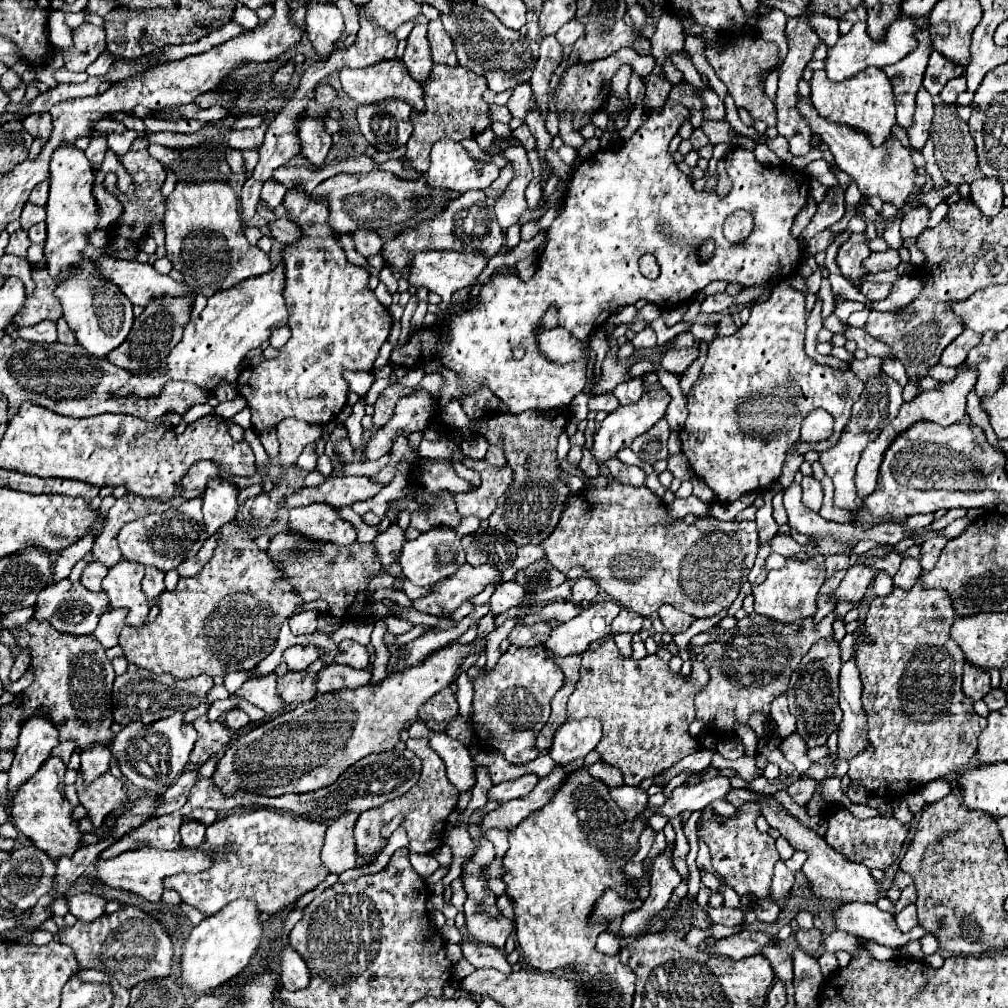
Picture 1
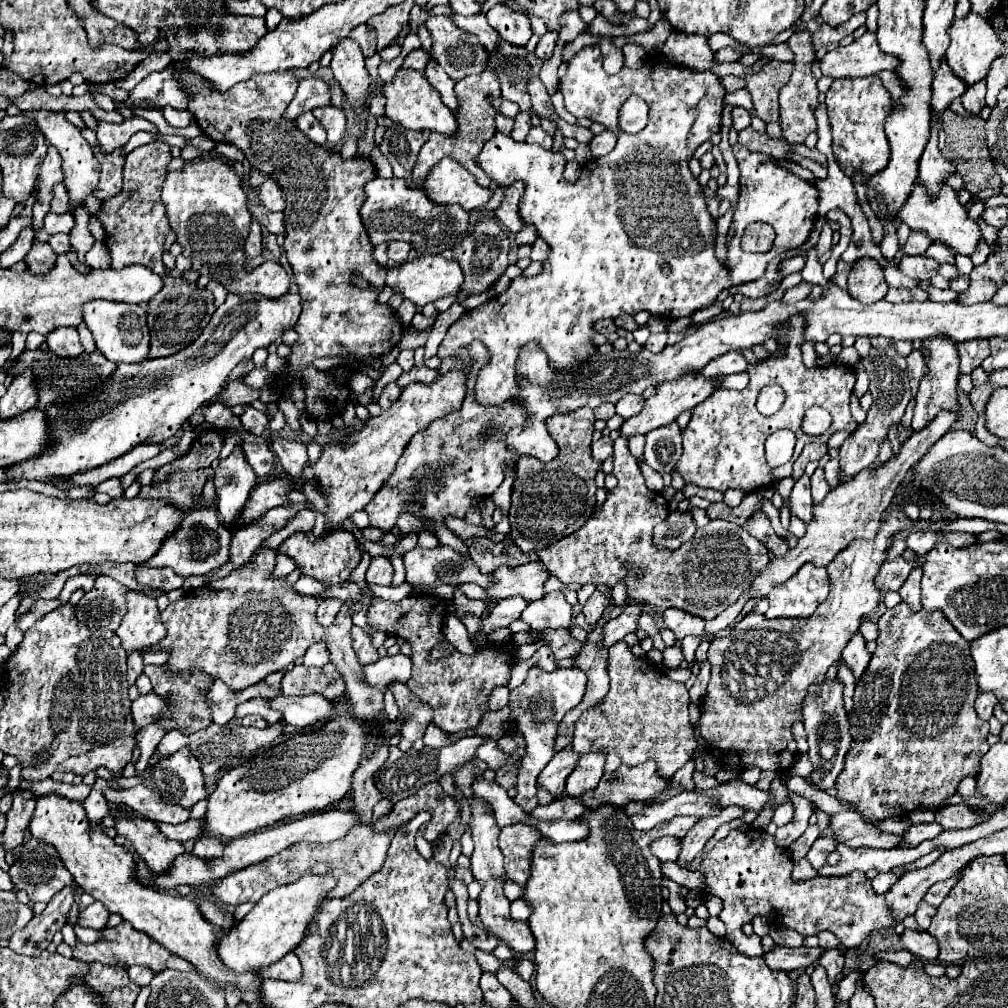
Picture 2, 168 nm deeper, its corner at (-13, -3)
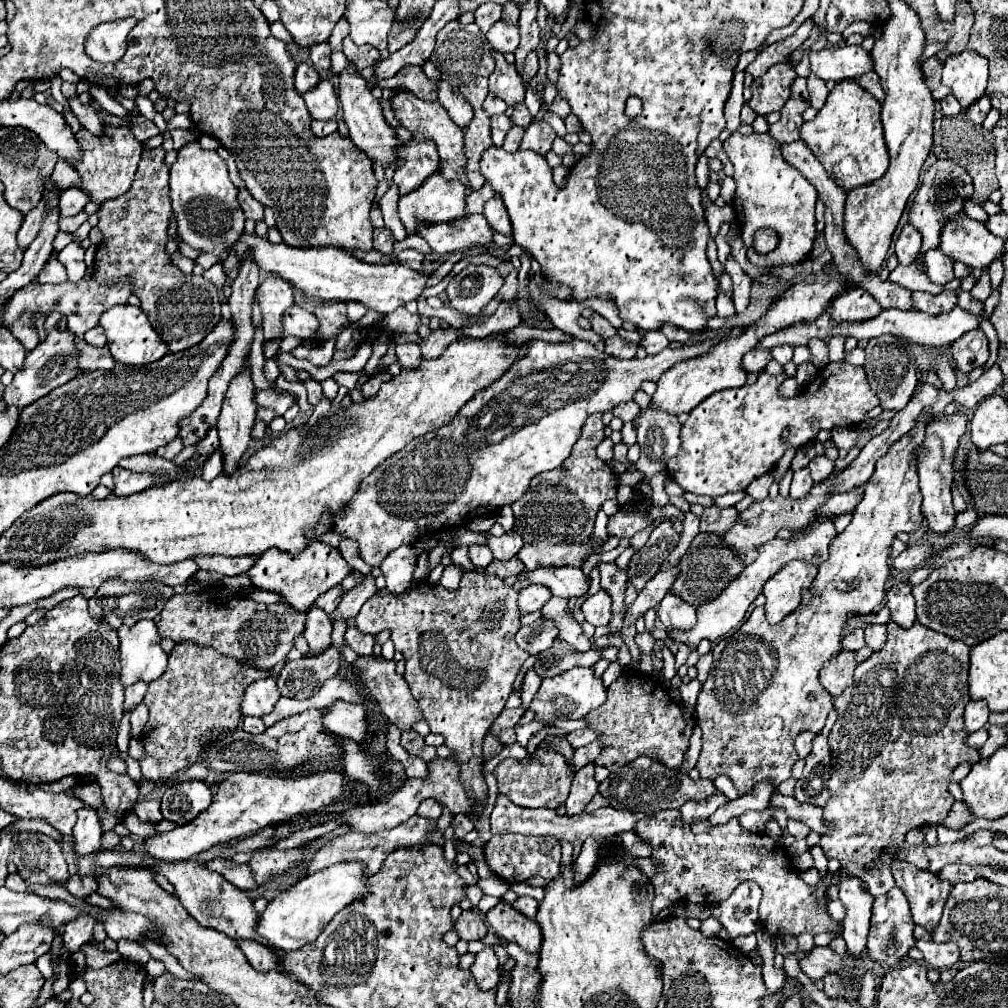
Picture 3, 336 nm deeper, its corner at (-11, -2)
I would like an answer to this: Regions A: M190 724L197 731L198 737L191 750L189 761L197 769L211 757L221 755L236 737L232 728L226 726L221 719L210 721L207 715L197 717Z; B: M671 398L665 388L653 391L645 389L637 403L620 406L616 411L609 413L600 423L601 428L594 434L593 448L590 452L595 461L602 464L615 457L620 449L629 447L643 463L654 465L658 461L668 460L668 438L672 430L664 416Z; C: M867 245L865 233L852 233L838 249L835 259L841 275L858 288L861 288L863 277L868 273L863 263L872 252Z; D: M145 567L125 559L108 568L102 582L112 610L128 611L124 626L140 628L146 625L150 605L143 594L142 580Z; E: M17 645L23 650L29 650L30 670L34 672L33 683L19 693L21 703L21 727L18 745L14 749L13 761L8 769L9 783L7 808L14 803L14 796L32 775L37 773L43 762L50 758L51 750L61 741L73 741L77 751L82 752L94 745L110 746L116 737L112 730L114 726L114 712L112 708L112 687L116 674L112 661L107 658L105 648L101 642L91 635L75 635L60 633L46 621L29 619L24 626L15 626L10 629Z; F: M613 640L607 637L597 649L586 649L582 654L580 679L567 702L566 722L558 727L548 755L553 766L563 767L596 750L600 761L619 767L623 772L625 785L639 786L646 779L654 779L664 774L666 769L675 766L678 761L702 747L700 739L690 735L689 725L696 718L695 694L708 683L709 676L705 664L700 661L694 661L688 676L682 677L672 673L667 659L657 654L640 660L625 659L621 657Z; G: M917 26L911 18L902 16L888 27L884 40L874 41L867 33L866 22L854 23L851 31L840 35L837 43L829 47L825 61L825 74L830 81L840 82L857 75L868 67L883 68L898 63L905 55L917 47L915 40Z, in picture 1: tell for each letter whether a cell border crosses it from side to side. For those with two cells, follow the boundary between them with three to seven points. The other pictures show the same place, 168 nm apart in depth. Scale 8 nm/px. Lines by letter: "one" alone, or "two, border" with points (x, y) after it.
A: one
B: two, border (663, 418), (643, 432), (630, 446)
C: one
D: one
E: two, border (21, 724), (29, 717), (37, 713), (41, 714), (55, 727), (57, 738), (60, 741)
F: two, border (566, 720), (595, 717), (601, 724), (601, 735), (596, 749)
G: one

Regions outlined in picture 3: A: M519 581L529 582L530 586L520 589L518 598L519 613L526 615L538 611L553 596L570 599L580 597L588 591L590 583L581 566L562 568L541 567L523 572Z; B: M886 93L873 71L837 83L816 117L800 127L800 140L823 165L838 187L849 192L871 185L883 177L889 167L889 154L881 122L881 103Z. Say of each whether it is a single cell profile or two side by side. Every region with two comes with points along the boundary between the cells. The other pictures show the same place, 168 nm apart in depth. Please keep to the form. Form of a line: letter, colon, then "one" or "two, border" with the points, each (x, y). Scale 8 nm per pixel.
A: two, border (530, 584), (543, 584), (553, 595)
B: two, border (852, 80), (869, 92), (880, 104)

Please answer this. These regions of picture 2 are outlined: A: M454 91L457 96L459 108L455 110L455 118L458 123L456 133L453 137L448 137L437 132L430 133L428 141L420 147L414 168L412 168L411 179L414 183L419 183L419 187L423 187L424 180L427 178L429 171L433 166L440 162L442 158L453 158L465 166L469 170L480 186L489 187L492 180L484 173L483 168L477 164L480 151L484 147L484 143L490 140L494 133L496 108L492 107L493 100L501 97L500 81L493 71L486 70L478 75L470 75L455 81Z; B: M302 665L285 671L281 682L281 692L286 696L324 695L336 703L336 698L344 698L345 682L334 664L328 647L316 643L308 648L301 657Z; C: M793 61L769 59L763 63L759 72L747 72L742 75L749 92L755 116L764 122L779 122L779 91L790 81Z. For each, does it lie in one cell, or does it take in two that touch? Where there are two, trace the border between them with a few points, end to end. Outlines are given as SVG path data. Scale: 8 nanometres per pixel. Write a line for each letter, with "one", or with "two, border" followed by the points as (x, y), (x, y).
A: one
B: two, border (330, 663), (309, 667), (302, 665)
C: one

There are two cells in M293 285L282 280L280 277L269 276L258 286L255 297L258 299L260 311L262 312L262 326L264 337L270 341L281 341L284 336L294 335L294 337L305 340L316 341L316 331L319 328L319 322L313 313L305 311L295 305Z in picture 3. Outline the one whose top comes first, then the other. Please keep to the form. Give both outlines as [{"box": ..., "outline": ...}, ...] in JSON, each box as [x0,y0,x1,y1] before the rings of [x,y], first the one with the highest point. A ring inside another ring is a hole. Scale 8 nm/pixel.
[{"box":[255,276,295,341],"outline":[[[269,276],[258,286],[255,297],[262,312],[264,337],[270,341],[283,339],[282,316],[295,306],[293,285],[280,277]]]},{"box":[282,306,319,341],"outline":[[[290,306],[290,309],[282,316],[283,336],[294,335],[294,337],[305,340],[316,341],[316,331],[319,322],[313,313],[305,311],[298,306]]]}]

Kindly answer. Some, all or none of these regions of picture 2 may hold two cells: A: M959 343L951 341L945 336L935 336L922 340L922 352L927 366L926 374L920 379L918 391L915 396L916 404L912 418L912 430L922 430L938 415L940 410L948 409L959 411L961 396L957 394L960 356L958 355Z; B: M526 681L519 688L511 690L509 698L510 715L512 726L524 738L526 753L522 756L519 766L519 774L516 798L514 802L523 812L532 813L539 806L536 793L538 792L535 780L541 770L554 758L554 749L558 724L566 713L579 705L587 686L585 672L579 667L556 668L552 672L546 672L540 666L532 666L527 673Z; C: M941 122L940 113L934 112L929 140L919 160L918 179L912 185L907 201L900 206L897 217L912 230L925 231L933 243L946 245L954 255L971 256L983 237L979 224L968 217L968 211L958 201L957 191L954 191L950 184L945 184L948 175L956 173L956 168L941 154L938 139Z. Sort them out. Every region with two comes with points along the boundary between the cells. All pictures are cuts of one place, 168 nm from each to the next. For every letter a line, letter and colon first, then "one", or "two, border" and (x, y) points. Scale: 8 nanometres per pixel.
A: one
B: one
C: two, border (918, 179), (931, 196), (934, 196), (938, 188), (944, 183)

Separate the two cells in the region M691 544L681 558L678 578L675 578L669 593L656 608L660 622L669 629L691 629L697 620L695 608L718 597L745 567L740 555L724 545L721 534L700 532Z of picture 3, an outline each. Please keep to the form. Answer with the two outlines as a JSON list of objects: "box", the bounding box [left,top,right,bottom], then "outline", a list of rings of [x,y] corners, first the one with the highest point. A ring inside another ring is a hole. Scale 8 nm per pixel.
[{"box":[669,532,745,608],"outline":[[[700,532],[691,544],[681,558],[681,570],[669,592],[679,595],[681,600],[698,608],[699,605],[705,605],[718,597],[730,581],[734,581],[740,575],[745,565],[736,551],[724,545],[721,534]]]},{"box":[656,592,697,629],"outline":[[[672,592],[666,594],[656,609],[660,622],[669,629],[691,629],[697,620],[693,605]]]}]

